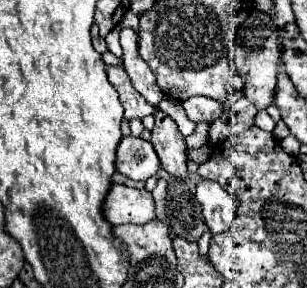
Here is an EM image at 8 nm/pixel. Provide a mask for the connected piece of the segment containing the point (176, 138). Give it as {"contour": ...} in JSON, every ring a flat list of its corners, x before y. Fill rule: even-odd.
{"contour":[[161,110,155,112,155,128,153,128,151,142,157,150,161,166,171,176,185,180,189,176,185,138,177,130,177,124,167,114,163,114]]}

